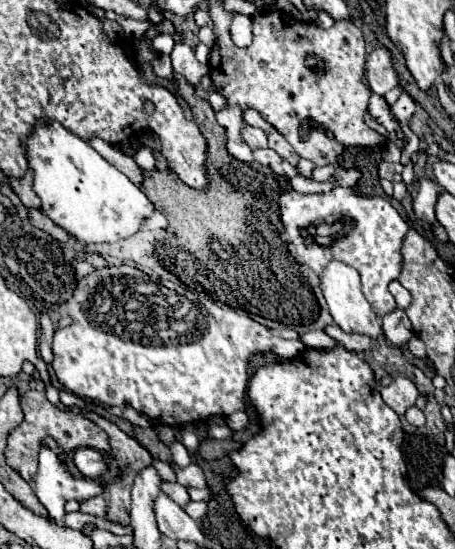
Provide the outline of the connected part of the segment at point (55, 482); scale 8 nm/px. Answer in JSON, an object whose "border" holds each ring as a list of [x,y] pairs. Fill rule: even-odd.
{"border":[[[41,442],[39,472],[32,480],[32,487],[57,524],[62,524],[64,521],[63,506],[67,500],[75,498],[81,502],[99,496],[107,490],[107,484],[101,480],[71,478],[65,466],[59,462],[57,454],[47,446],[47,442]]]}

